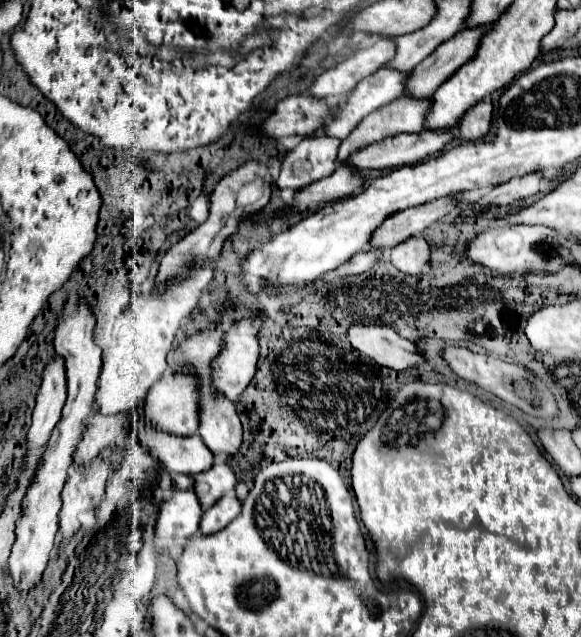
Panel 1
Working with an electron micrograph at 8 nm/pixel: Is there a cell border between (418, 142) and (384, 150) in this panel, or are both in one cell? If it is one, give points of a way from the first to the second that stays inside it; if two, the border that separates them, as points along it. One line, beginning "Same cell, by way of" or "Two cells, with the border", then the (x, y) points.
Same cell, by way of (414, 150)

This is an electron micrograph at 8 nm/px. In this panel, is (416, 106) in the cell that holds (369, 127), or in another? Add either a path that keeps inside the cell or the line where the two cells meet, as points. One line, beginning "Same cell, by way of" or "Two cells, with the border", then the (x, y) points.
Same cell, by way of (395, 124)

